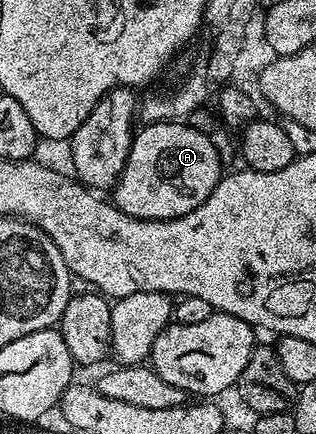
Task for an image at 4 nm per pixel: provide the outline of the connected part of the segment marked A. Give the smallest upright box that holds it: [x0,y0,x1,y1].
[114,120,222,220]

